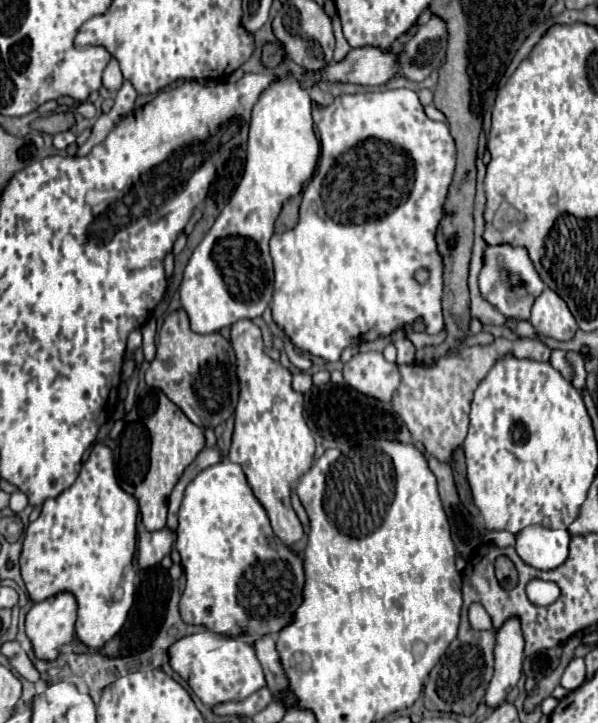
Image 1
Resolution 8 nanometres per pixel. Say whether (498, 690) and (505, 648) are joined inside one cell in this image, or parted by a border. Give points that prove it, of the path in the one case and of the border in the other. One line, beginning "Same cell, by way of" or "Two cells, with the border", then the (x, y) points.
Same cell, by way of (505, 665)

